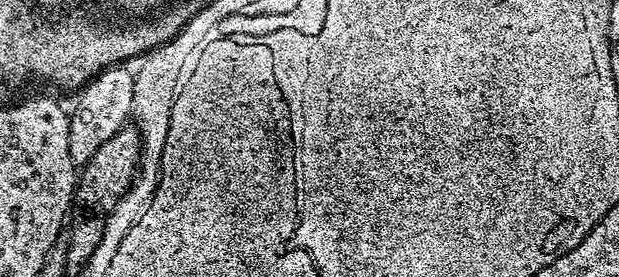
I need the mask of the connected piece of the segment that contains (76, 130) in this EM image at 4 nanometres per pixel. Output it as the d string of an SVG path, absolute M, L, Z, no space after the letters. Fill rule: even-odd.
M116 67L98 73L78 90L76 97L79 98L69 109L69 155L77 167L87 165L99 148L128 124L133 107L134 82L135 75L130 68Z

